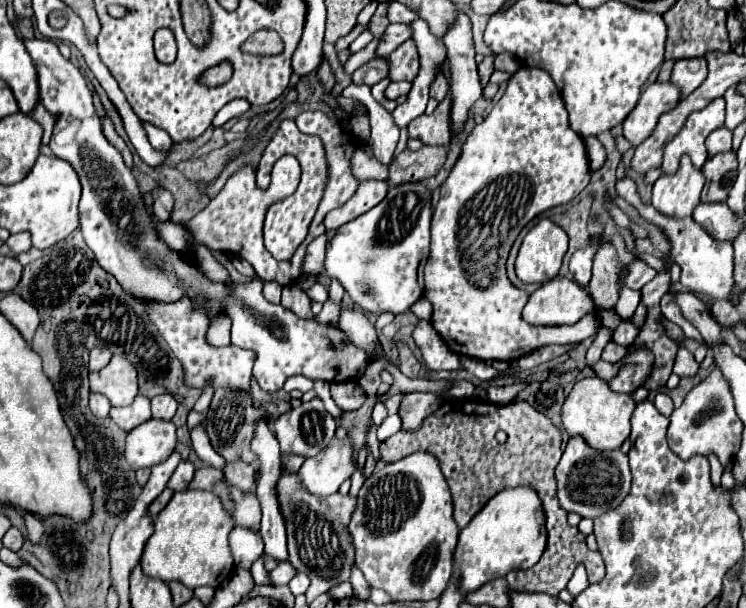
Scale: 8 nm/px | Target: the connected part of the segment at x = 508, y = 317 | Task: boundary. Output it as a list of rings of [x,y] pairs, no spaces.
[[[522,66],[508,80],[504,96],[492,108],[488,118],[484,118],[484,122],[470,132],[456,166],[440,188],[440,202],[432,216],[432,244],[430,258],[424,270],[424,296],[434,304],[434,314],[430,320],[434,330],[442,336],[444,342],[456,340],[458,354],[466,354],[484,362],[514,362],[536,348],[548,344],[584,342],[586,338],[598,332],[598,328],[602,326],[598,312],[582,316],[572,326],[526,324],[520,312],[528,300],[528,294],[524,290],[514,288],[506,278],[506,258],[520,230],[534,216],[554,206],[572,202],[586,188],[588,180],[590,168],[588,156],[584,152],[584,140],[576,132],[572,132],[564,100],[554,80],[548,76],[548,72],[540,68]]]

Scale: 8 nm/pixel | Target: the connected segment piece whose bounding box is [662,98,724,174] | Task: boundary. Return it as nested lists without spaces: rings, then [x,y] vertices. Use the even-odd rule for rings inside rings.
[[[716,98],[706,108],[692,112],[682,130],[676,134],[676,138],[672,138],[666,144],[662,172],[664,174],[676,172],[680,168],[680,158],[684,154],[690,156],[694,168],[702,168],[702,164],[708,158],[704,140],[712,130],[720,128],[722,124],[724,124],[724,98]]]

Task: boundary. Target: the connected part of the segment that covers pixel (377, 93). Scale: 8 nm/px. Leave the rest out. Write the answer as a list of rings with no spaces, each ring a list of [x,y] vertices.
[[[388,78],[380,80],[378,84],[374,84],[374,86],[372,86],[372,96],[374,96],[374,98],[376,98],[376,100],[386,108],[386,110],[390,110],[390,112],[392,112],[392,110],[396,108],[396,102],[394,102],[394,100],[390,102],[390,98],[386,98],[386,96],[384,96],[384,90],[388,88],[388,84],[390,84],[390,80],[388,80]]]

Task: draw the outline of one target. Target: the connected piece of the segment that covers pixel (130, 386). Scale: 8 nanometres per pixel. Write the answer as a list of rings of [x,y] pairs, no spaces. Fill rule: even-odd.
[[[114,356],[108,366],[90,372],[90,392],[104,394],[112,406],[132,404],[138,392],[136,368],[122,356]]]

